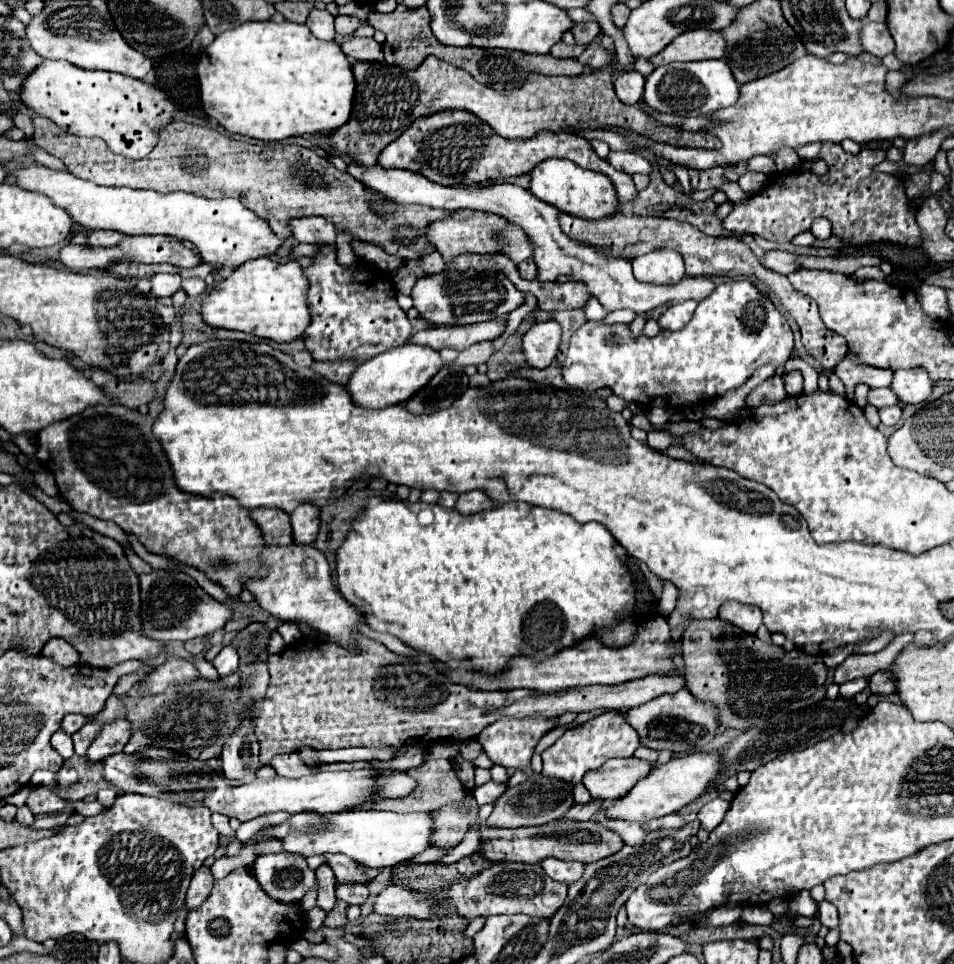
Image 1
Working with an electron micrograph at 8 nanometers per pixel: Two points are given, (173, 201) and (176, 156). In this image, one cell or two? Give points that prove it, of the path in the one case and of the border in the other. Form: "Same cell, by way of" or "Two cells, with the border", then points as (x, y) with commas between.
Two cells, with the border (95, 184), (100, 186), (150, 189), (163, 193), (186, 191), (211, 199), (235, 197), (252, 212)

